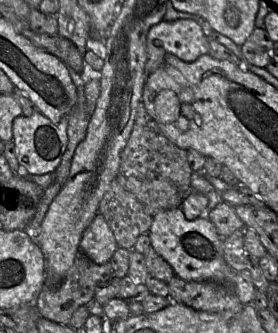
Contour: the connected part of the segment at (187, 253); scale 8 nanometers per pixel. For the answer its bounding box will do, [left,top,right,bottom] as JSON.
[148,207,257,306]

